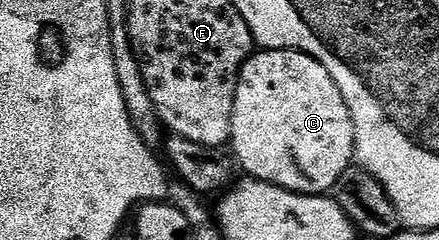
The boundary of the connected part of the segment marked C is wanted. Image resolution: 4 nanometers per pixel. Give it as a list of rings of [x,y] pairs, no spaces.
[[[262,49],[251,55],[248,62],[243,65],[242,72],[238,78],[229,146],[231,148],[234,147],[232,155],[236,160],[237,166],[241,170],[243,167],[246,170],[243,172],[249,178],[259,179],[260,181],[271,183],[277,187],[283,187],[289,191],[297,191],[300,195],[326,195],[327,193],[333,192],[334,186],[338,184],[338,178],[355,162],[354,122],[350,116],[348,105],[344,105],[344,97],[340,93],[340,89],[336,89],[336,81],[332,81],[328,69],[324,69],[324,65],[320,61],[316,61],[310,55],[304,54],[303,51],[268,51]]]

